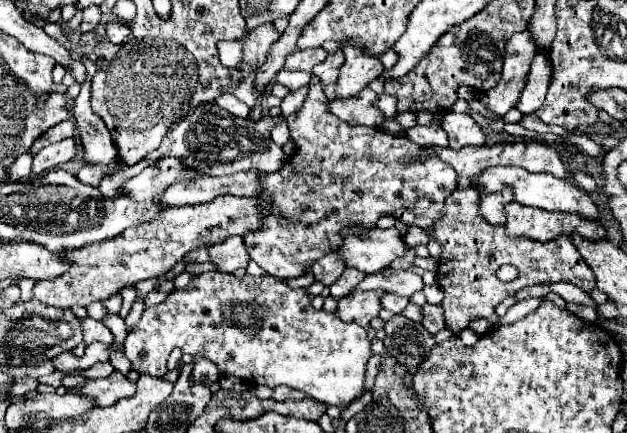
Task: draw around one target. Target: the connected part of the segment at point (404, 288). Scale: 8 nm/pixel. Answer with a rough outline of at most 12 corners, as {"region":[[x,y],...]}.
{"region":[[414,271],[368,275],[351,292],[382,289],[410,297],[424,289]]}

